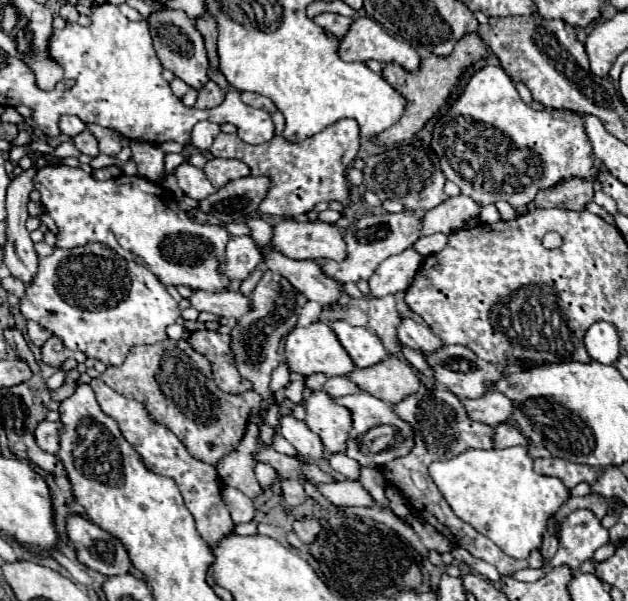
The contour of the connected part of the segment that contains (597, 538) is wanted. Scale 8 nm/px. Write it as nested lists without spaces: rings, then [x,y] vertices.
[[[585,509],[573,511],[561,527],[559,551],[551,559],[549,565],[541,569],[523,569],[516,572],[513,577],[522,582],[534,582],[545,574],[546,570],[559,565],[569,565],[577,569],[583,561],[591,559],[595,549],[609,541],[609,531],[601,527],[599,519]]]

